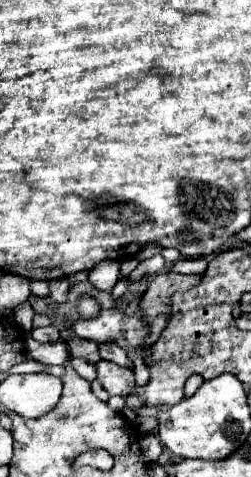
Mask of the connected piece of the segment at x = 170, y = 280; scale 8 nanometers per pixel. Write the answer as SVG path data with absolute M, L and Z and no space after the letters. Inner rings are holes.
M160 273L152 279L152 283L148 285L144 297L142 297L142 311L146 313L146 321L152 323L158 315L168 313L170 305L168 301L172 299L172 295L190 291L192 287L196 287L196 283L200 283L202 275L178 275L178 273Z

